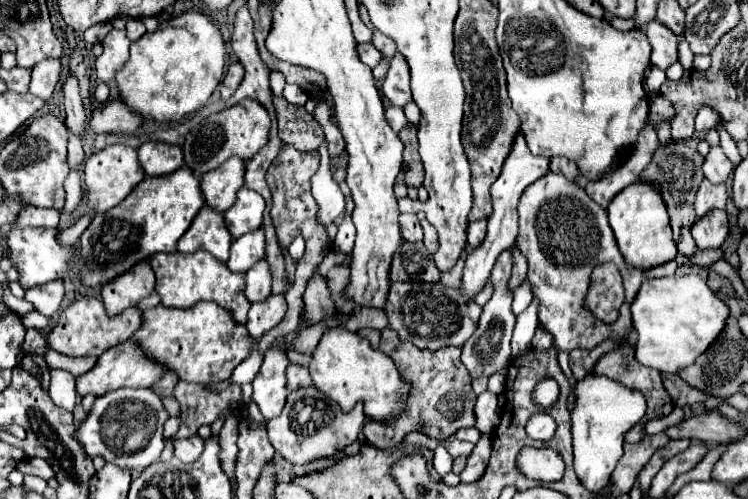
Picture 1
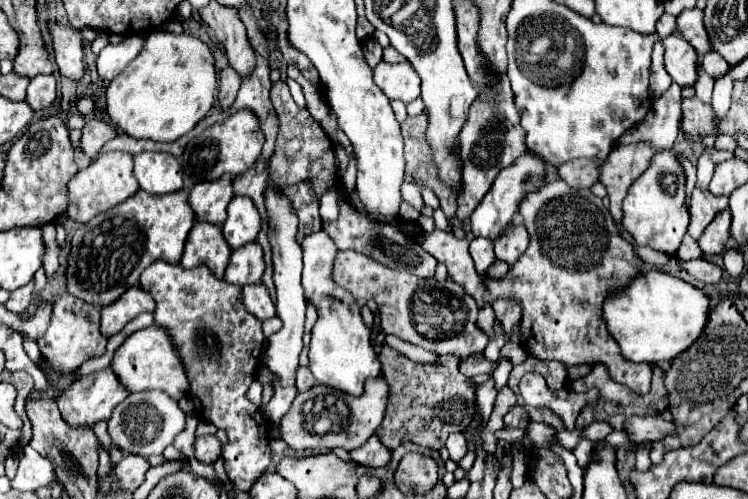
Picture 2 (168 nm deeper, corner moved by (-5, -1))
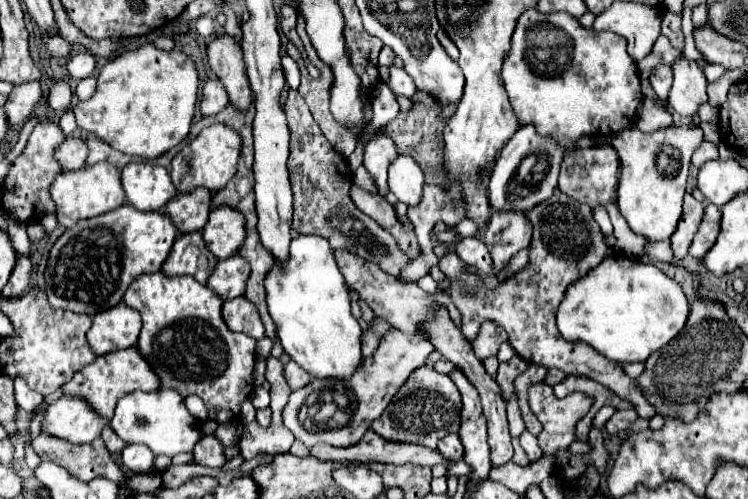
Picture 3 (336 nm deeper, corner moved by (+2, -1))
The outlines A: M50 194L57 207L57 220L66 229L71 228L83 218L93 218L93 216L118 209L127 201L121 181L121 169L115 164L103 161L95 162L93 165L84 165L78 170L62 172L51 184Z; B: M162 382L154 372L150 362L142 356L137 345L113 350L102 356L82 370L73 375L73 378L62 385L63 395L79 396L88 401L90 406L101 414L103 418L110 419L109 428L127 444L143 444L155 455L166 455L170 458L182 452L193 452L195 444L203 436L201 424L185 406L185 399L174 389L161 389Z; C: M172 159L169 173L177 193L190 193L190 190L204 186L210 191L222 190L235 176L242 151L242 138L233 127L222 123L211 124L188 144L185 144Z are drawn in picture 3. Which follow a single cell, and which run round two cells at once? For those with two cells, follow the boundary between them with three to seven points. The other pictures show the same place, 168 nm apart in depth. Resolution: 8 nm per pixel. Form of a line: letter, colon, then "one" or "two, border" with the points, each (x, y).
A: one
B: two, border (160, 389), (155, 391), (137, 390), (126, 394), (115, 405), (111, 419)
C: one

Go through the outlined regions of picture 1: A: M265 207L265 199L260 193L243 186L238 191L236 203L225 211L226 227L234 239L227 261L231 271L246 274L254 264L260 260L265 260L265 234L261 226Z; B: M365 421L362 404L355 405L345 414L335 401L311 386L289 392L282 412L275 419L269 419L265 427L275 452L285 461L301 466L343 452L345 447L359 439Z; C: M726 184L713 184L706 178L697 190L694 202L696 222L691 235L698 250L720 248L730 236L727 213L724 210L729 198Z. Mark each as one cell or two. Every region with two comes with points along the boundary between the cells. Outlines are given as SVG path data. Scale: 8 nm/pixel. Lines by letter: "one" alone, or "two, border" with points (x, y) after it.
A: two, border (261, 226), (247, 232), (234, 239)
B: one
C: two, border (723, 210), (721, 208), (711, 208), (697, 220)

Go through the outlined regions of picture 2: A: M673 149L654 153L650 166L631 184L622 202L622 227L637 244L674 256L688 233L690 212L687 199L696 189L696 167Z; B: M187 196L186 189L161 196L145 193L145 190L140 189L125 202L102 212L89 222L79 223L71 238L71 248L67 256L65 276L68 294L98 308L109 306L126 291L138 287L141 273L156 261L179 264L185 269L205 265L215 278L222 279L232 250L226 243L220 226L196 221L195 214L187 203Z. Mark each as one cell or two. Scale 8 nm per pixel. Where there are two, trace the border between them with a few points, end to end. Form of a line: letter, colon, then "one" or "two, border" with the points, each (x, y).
A: two, border (681, 154), (679, 160), (685, 175), (686, 199)
B: two, border (195, 220), (184, 241), (179, 263)

